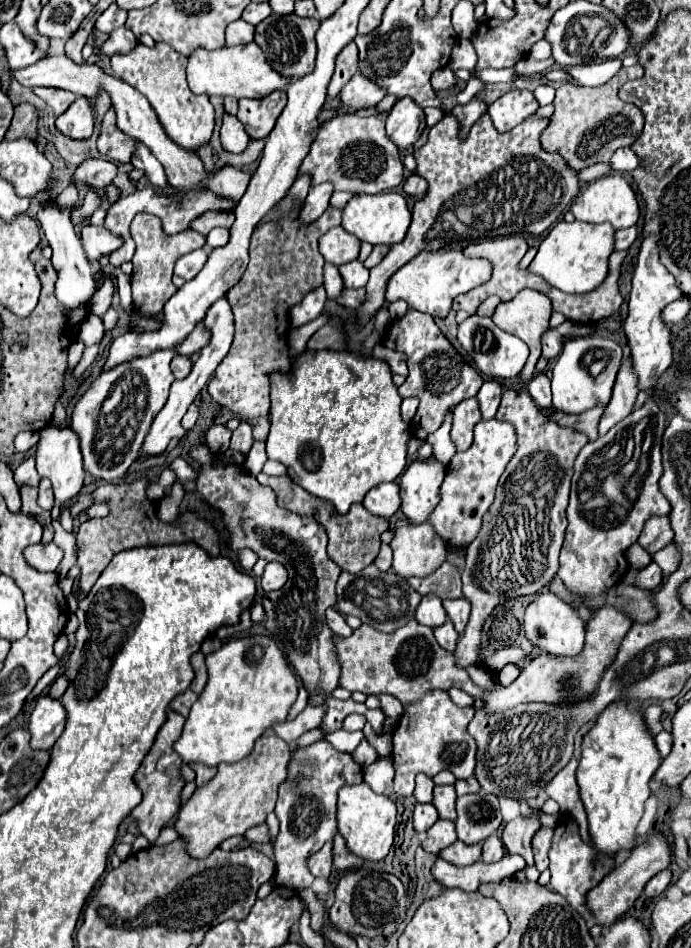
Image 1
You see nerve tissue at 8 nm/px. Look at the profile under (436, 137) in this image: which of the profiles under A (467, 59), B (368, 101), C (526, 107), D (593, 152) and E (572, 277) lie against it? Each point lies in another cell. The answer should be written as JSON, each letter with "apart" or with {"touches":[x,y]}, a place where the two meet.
{"A":"apart","B":"apart","C":{"touches":[507,130]},"D":{"touches":[554,151]},"E":{"touches":[552,225]}}

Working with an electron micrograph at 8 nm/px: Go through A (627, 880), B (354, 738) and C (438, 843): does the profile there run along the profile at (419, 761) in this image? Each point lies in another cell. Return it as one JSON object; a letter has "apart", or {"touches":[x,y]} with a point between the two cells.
{"A":"apart","B":"apart","C":"apart"}

